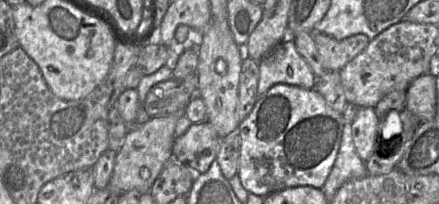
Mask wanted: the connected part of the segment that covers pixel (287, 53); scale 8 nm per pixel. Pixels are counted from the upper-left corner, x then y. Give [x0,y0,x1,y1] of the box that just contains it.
[258,37,317,98]

